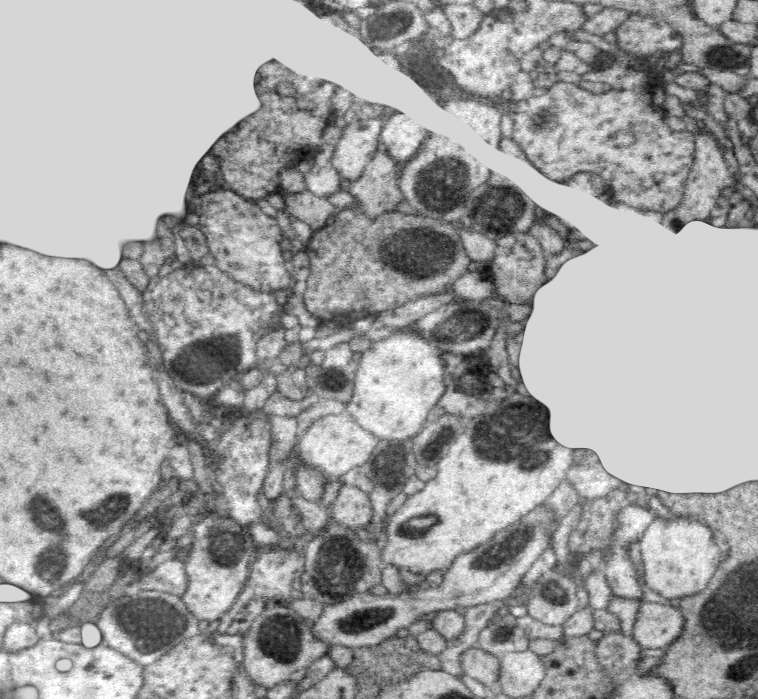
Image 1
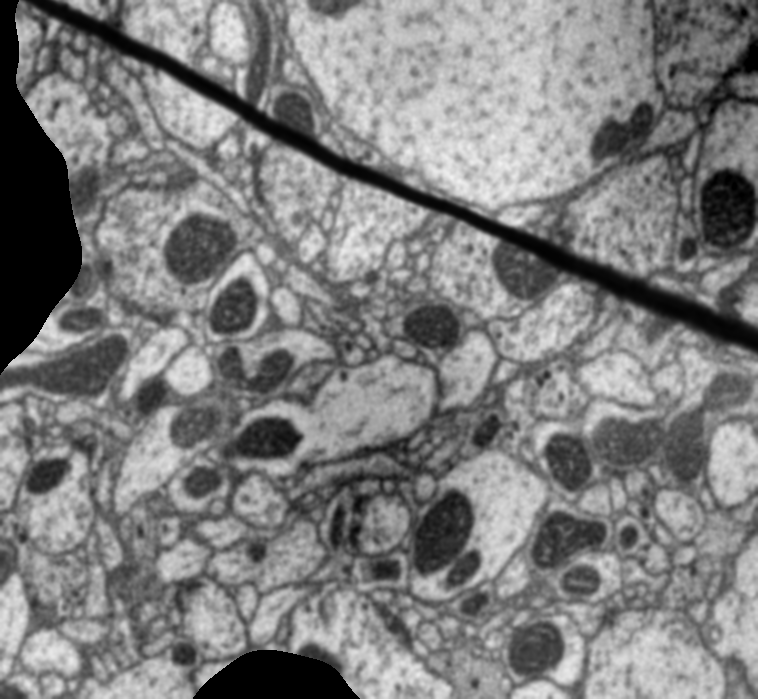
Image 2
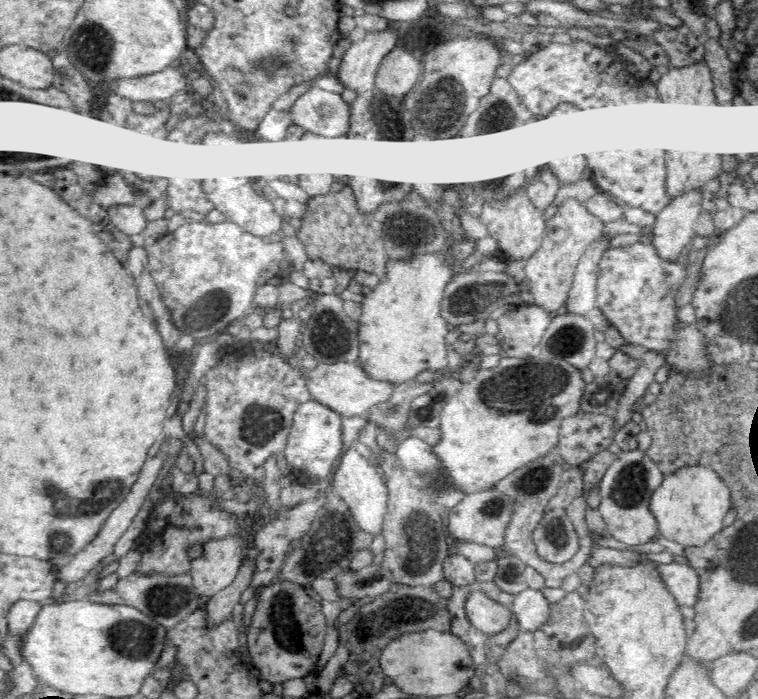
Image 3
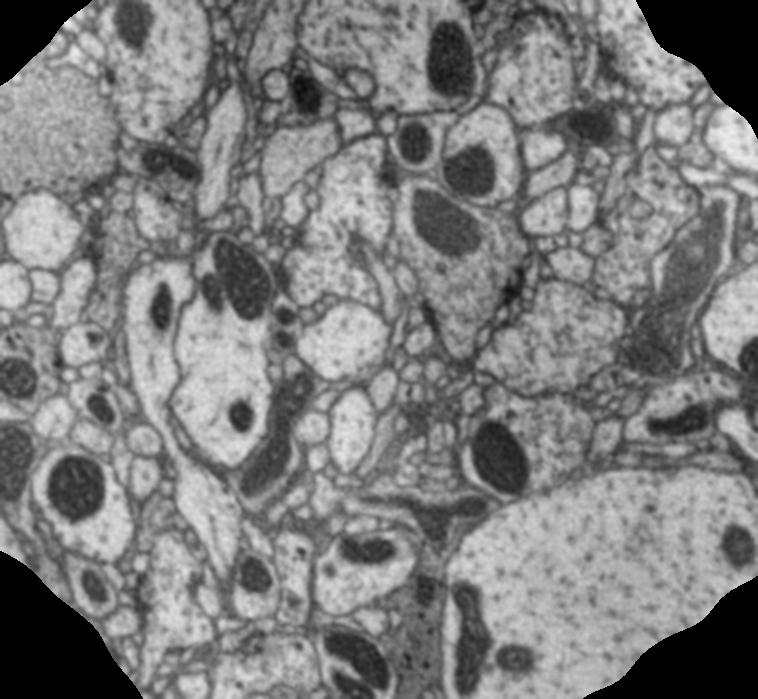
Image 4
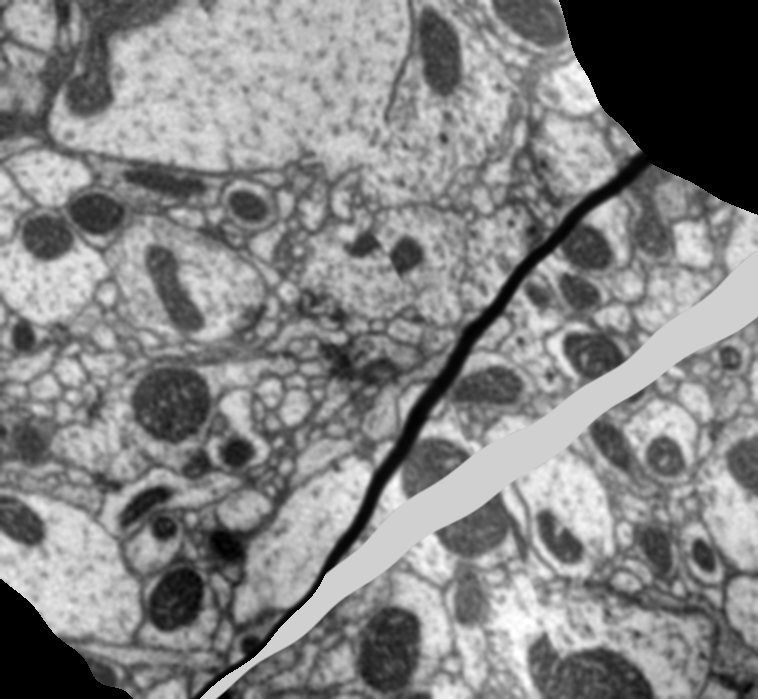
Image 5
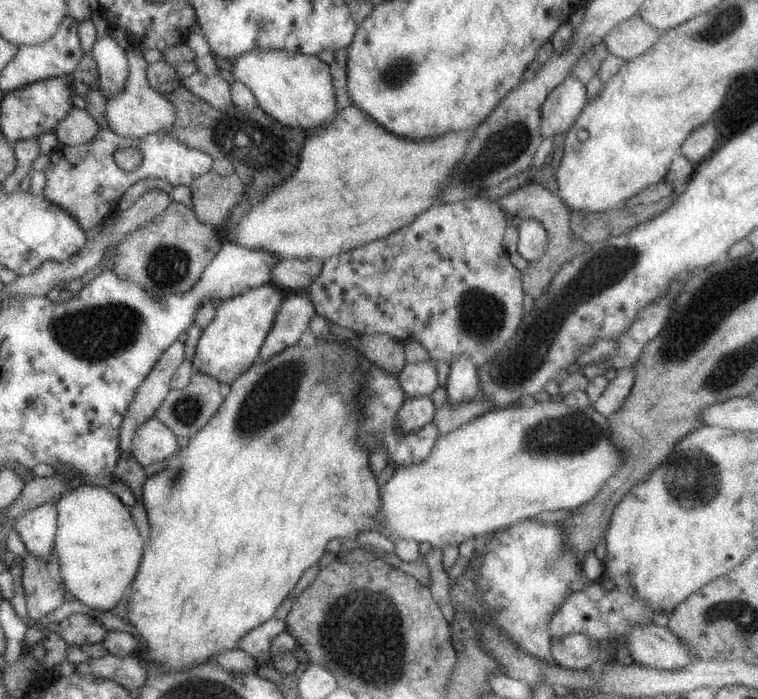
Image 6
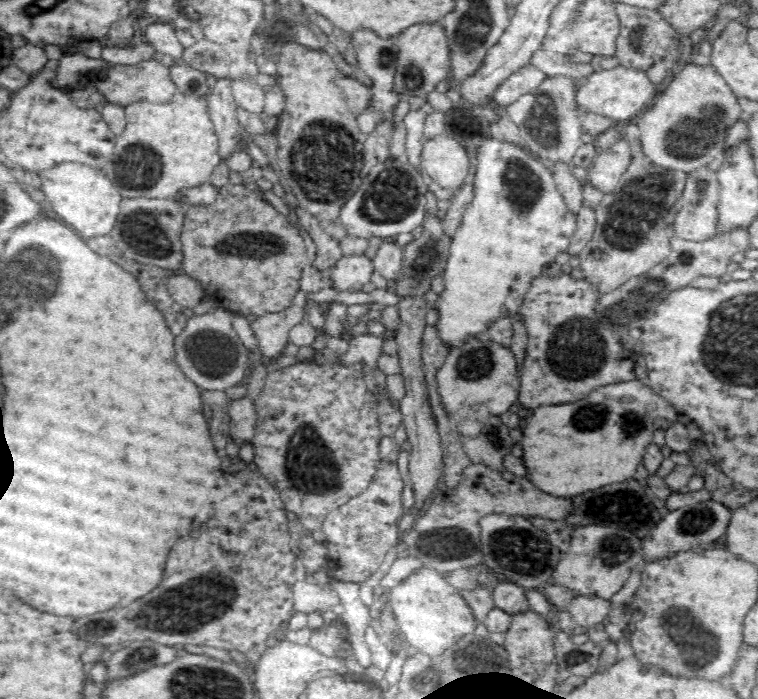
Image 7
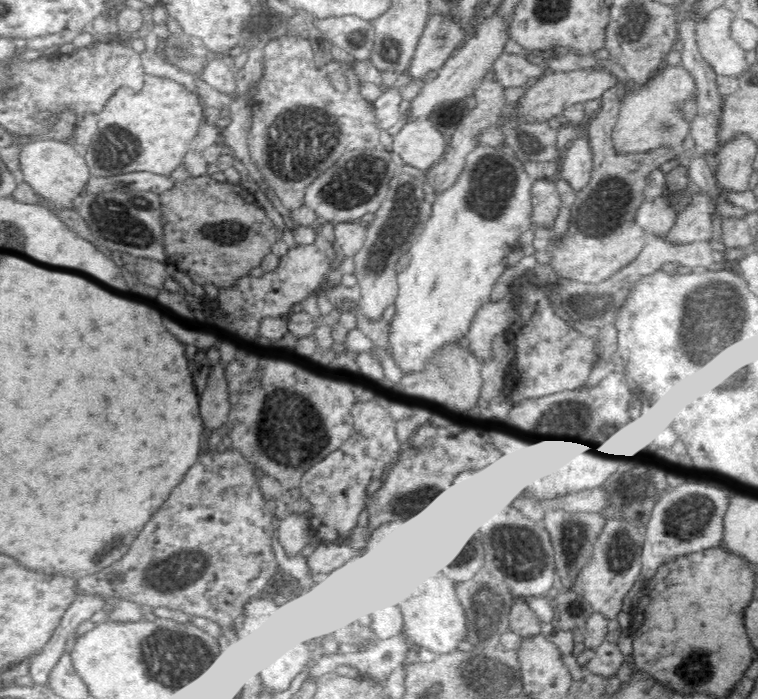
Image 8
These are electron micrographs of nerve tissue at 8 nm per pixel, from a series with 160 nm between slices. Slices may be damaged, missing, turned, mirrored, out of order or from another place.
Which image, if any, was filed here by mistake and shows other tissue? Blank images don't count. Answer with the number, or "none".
6

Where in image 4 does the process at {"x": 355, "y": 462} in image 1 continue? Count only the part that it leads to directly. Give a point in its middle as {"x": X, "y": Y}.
{"x": 353, "y": 415}

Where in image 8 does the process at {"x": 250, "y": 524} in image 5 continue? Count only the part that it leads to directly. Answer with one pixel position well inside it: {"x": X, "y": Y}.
{"x": 419, "y": 145}

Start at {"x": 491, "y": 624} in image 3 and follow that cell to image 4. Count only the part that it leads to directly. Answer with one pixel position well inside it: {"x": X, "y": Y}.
{"x": 89, "y": 437}

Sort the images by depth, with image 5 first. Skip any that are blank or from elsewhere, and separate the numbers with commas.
5, 7, 8, 2, 3, 1, 4

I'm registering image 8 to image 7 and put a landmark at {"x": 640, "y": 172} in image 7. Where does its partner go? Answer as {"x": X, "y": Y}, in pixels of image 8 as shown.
{"x": 627, "y": 161}

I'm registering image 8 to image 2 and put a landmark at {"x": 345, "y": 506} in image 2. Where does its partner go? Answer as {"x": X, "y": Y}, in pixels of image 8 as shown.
{"x": 524, "y": 306}

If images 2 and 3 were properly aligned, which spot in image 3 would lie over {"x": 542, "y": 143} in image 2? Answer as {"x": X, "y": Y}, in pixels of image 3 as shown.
{"x": 110, "y": 457}

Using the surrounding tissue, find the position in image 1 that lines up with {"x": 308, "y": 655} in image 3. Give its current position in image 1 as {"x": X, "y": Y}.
{"x": 318, "y": 694}

